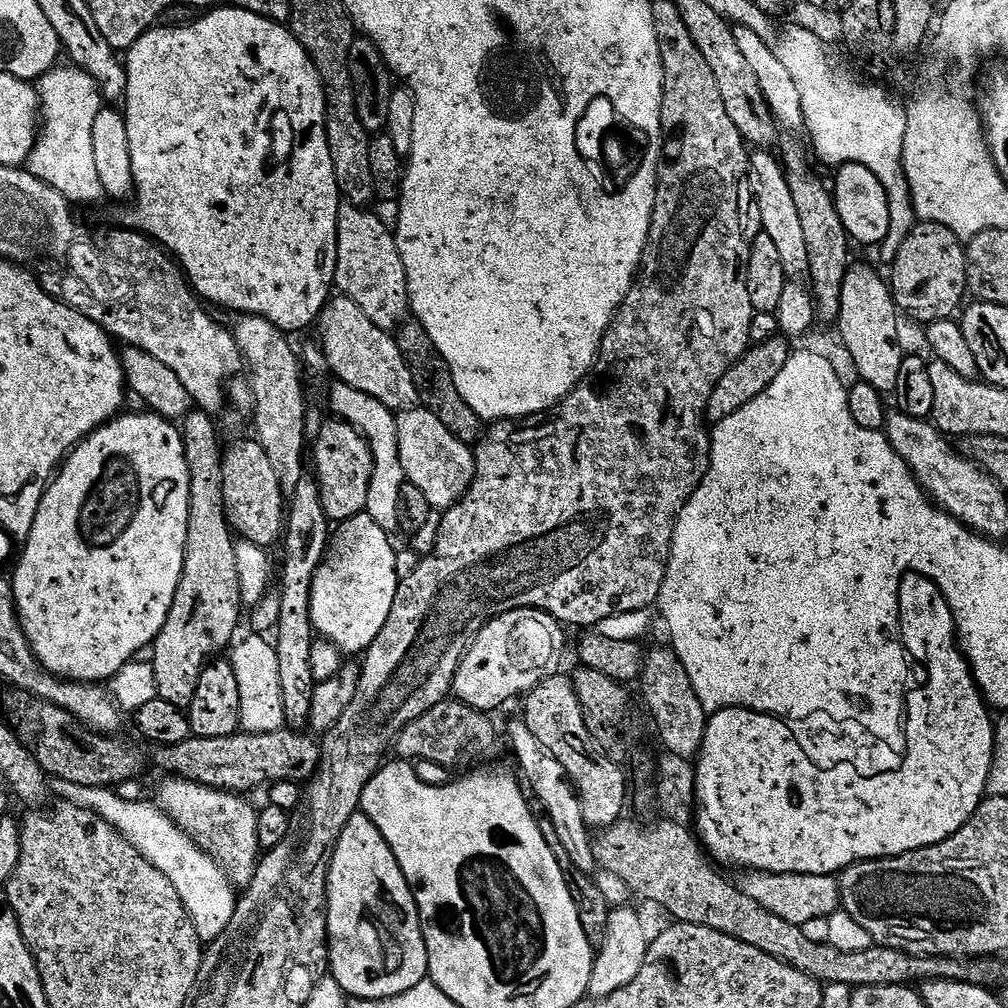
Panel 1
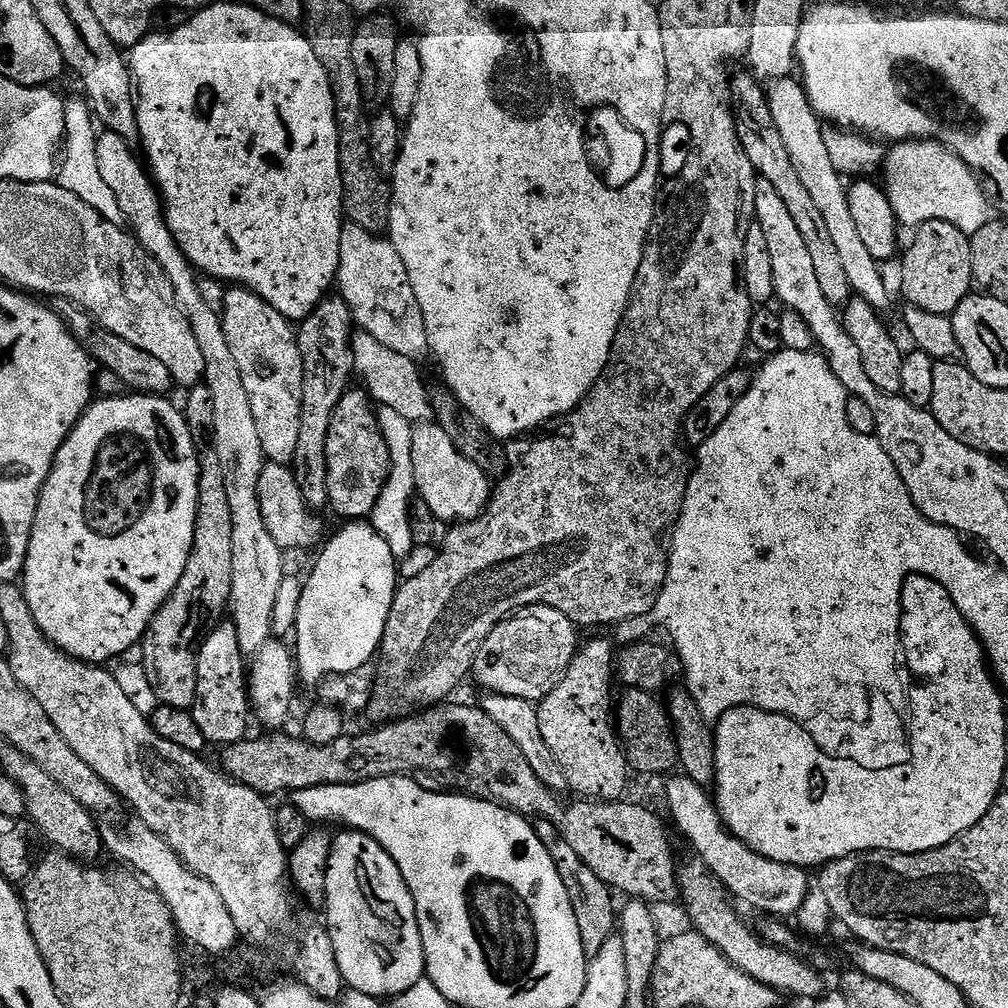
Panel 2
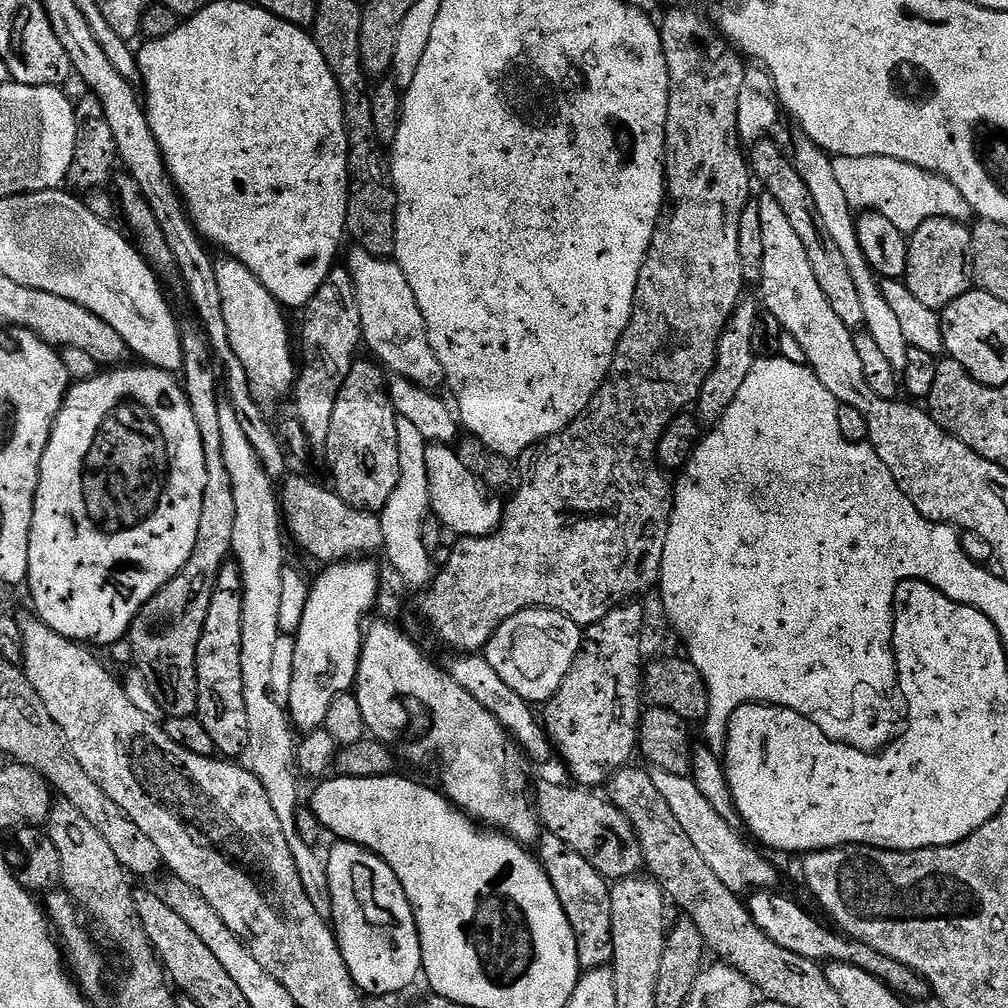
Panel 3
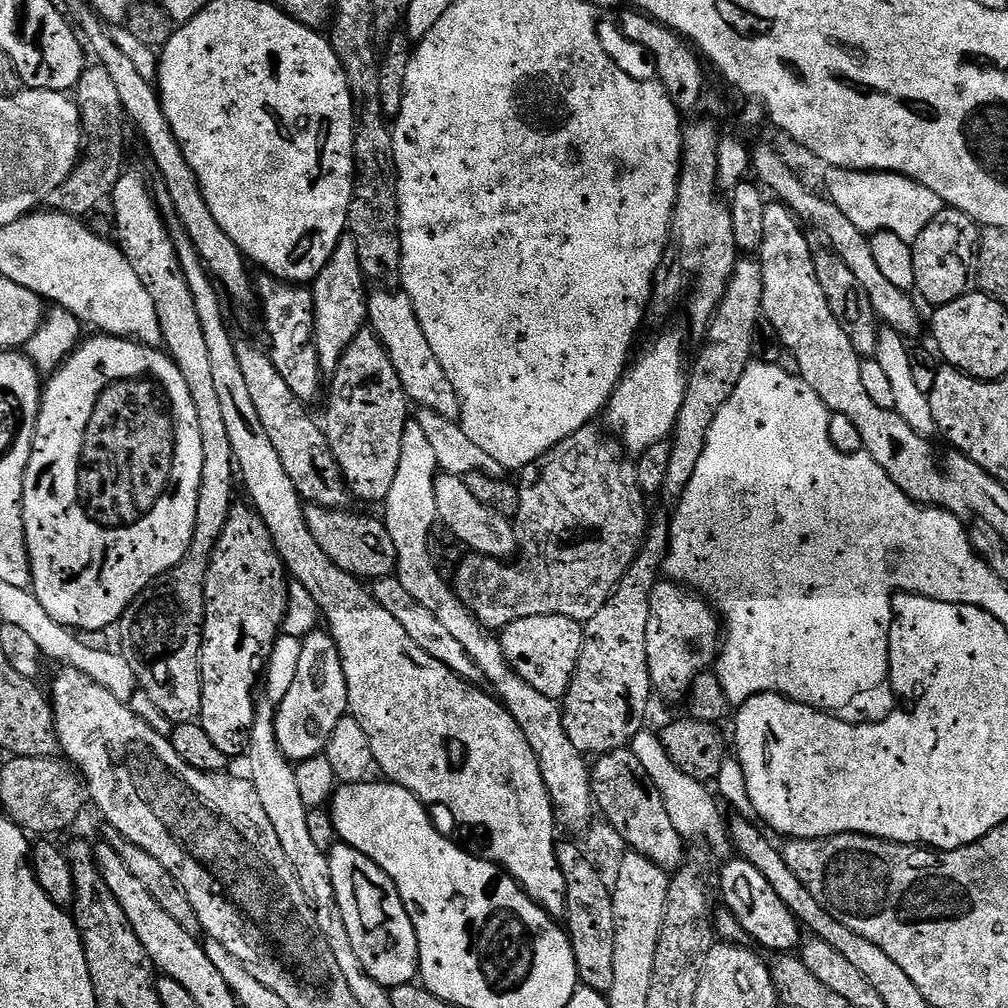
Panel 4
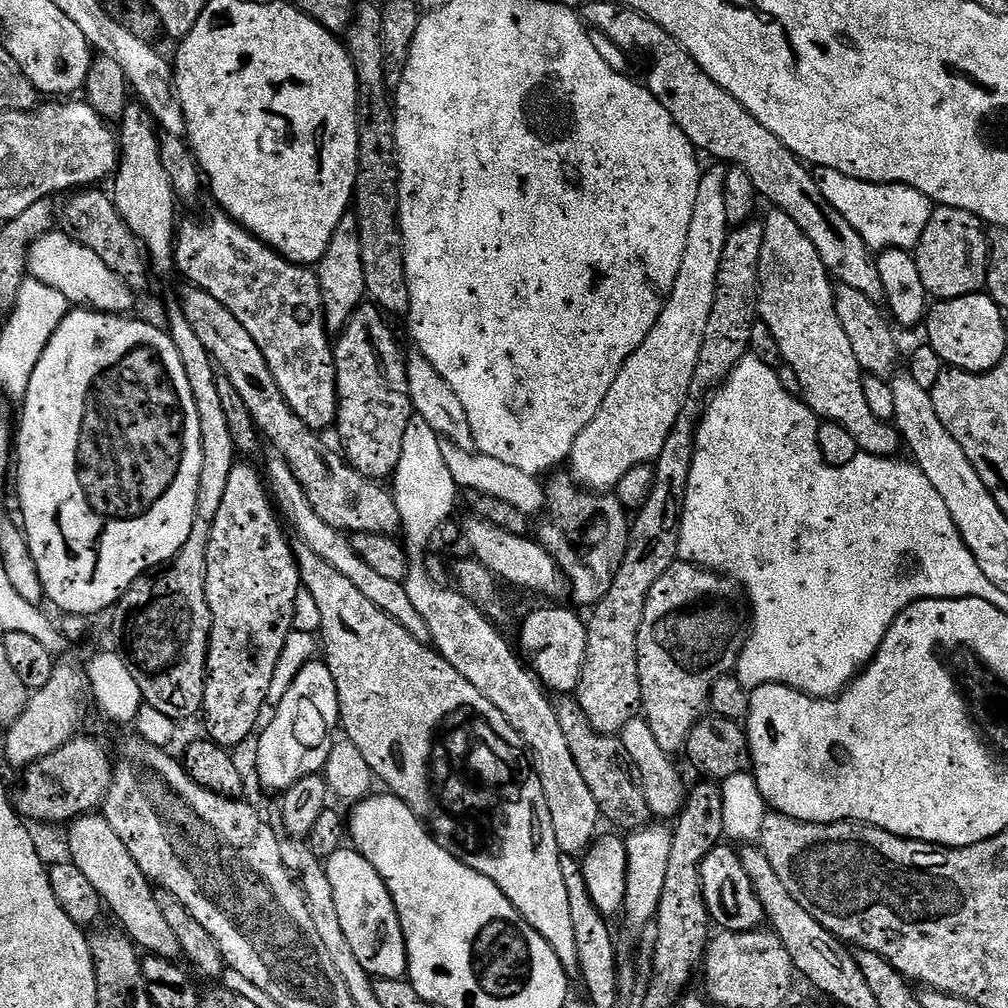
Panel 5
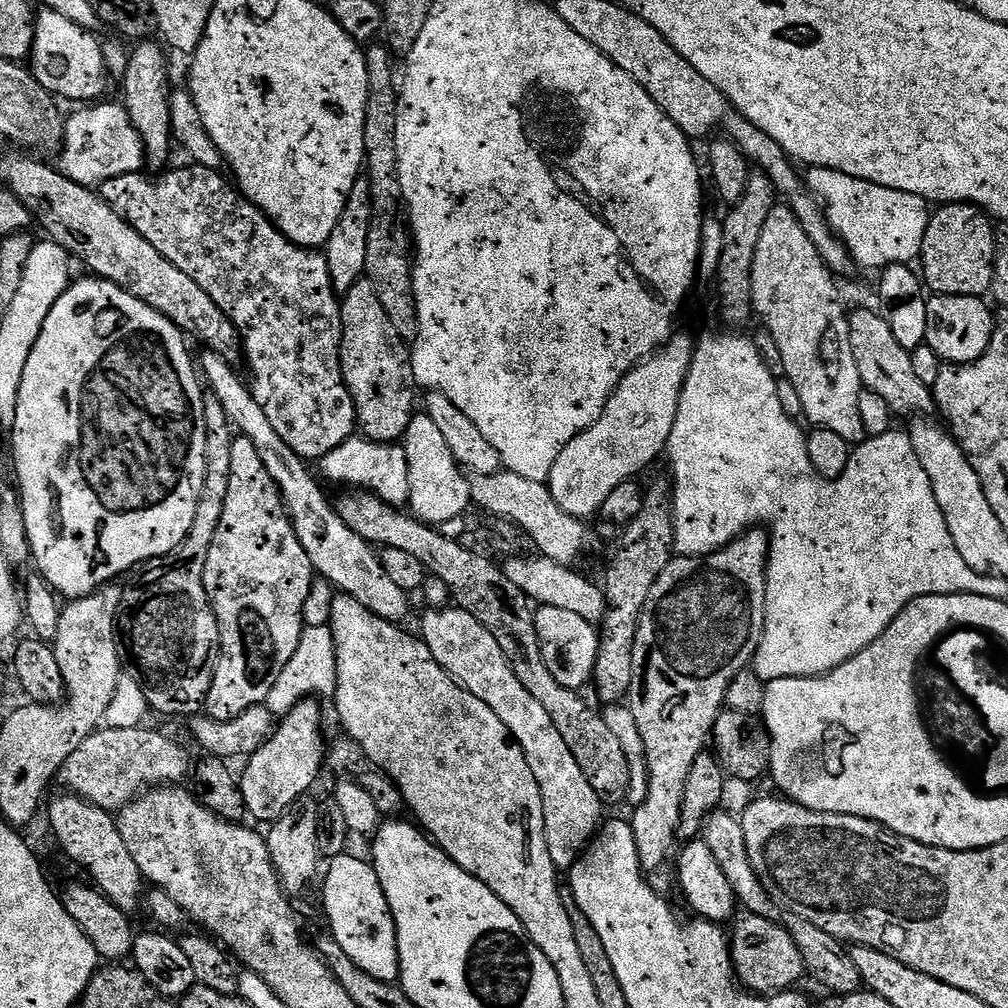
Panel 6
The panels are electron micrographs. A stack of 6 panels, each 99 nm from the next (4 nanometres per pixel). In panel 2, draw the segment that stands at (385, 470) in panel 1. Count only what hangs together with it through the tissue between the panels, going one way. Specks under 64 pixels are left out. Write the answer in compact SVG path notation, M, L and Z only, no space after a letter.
M380 408L380 432L384 436L384 441L390 454L390 466L388 467L388 481L384 484L380 497L378 498L370 523L372 529L382 538L386 538L386 546L398 558L404 558L414 552L414 545L410 538L410 514L408 506L417 495L416 483L414 482L414 462L412 461L412 429L413 425L402 414L389 408Z

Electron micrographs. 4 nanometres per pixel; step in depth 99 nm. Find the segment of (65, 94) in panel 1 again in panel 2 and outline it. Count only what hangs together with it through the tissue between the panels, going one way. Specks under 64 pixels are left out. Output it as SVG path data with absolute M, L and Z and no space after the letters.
M83 99L68 100L64 106L64 146L62 159L58 165L58 183L70 194L82 198L90 210L98 210L110 226L118 226L127 229L126 217L114 199L114 193L106 187L106 181L102 174L98 174L98 154L96 153L96 138L98 135L98 124L92 114L92 109Z

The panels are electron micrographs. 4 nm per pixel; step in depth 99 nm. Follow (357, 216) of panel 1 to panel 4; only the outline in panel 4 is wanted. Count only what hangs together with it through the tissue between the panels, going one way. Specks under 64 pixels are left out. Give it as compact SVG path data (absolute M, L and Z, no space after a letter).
M402 290L373 291L368 297L368 324L382 346L386 346L394 370L398 370L398 382L402 382L409 401L420 408L434 410L434 414L442 414L442 418L459 421L458 394L454 394L454 385L446 378L446 370L442 370L434 350L430 350L430 342L426 342L426 334L422 334L418 314L407 294Z

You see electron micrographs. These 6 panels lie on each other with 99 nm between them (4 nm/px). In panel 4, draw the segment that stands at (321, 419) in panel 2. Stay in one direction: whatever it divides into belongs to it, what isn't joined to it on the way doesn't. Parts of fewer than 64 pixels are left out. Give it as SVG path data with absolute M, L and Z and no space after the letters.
M346 234L340 239L338 246L334 246L334 254L330 254L330 262L322 266L322 270L310 284L314 298L314 346L318 354L318 366L325 377L331 378L335 375L342 362L344 351L348 349L350 342L354 342L354 338L358 338L360 332L365 331L368 324L370 292L369 289L364 289L364 284L366 285L366 277L362 270L362 262L358 262L358 242L354 242L354 238Z

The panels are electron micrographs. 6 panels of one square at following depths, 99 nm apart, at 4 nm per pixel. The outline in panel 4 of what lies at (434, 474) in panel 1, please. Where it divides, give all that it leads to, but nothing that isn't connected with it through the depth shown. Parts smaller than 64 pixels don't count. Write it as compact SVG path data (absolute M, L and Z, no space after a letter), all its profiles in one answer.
M447 474L436 478L436 515L439 523L445 528L454 530L461 545L468 547L475 555L492 556L496 560L508 560L518 552L516 529L513 521L507 516L482 506L474 494L466 487L466 482L459 476Z

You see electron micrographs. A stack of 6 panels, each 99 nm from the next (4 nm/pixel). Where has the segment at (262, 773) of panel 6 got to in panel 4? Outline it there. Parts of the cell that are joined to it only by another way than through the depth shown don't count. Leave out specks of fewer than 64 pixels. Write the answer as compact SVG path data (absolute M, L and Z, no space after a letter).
M312 631L302 640L302 658L298 658L294 682L276 709L278 746L284 757L299 762L321 755L330 742L334 728L347 712L346 674L342 670L338 646L327 631Z

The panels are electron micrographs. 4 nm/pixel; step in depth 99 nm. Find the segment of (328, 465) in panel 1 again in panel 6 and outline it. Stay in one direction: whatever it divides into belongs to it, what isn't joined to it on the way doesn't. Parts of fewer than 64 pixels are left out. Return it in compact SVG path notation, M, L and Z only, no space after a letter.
M366 278L359 280L349 292L343 293L340 313L342 378L356 407L359 431L376 444L403 441L417 411L418 385L414 378L409 345L400 337L398 330L394 330L394 322L390 322L390 314L386 314L386 306L382 306L378 290L374 290L374 282Z

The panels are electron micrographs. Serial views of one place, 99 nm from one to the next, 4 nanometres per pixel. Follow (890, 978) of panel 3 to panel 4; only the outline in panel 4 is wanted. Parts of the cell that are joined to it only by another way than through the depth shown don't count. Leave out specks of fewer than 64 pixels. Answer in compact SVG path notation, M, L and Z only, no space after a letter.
M739 858L729 859L728 862L720 872L720 896L724 899L723 907L737 919L745 937L749 941L757 940L761 949L769 948L776 952L772 954L788 954L799 949L802 943L802 925L788 909L786 902L778 898L774 886L770 886L770 882L762 878L761 872L750 866L750 862Z

